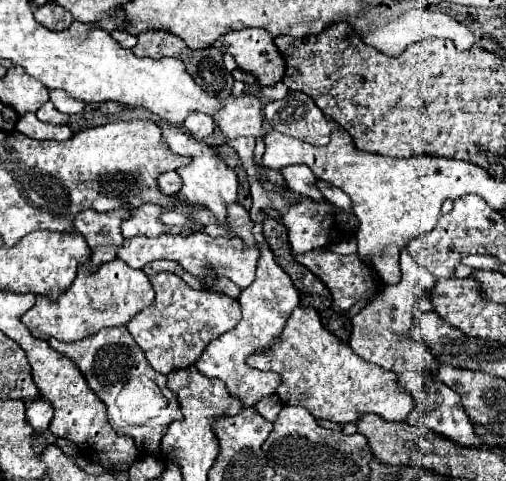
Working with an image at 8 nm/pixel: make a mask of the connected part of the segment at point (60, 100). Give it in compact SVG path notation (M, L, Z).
M52 89L52 91L50 91L50 101L54 101L54 105L56 105L58 111L68 113L68 115L80 113L80 111L86 107L86 101L78 101L78 99L74 99L74 97L70 97L68 93L58 91L58 89Z

